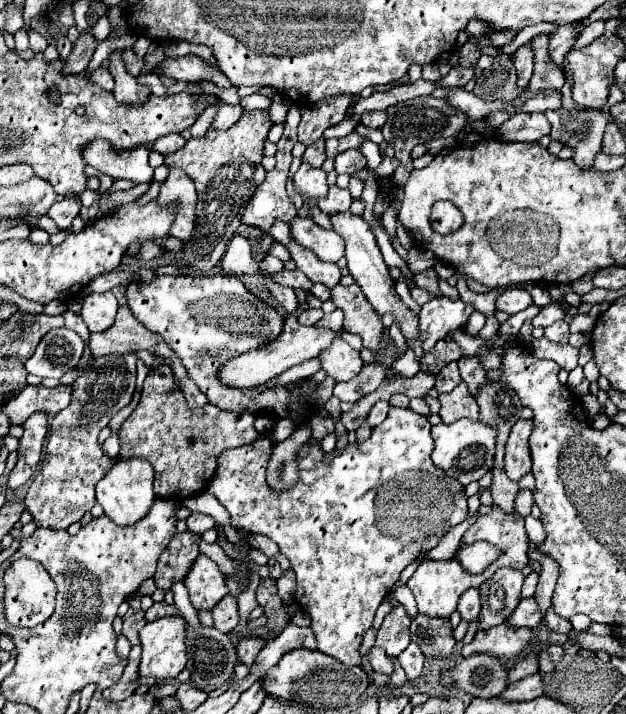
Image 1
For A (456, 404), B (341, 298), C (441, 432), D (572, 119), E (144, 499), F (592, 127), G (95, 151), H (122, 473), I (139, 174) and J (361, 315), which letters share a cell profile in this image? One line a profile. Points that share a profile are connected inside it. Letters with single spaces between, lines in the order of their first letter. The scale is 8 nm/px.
A
B J
C
D F
E H
G I

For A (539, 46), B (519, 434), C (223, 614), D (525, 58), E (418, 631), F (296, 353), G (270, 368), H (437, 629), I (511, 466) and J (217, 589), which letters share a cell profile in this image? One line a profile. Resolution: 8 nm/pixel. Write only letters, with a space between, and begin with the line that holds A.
A
B I
C
D
E H
F G
J

